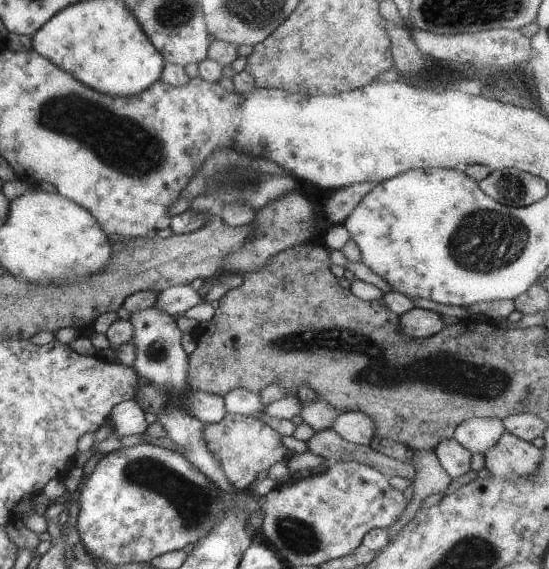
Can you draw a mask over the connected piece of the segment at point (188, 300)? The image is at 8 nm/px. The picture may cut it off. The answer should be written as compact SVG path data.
M189 284L184 286L171 286L159 292L153 307L167 315L178 317L188 309L201 304L201 296Z

